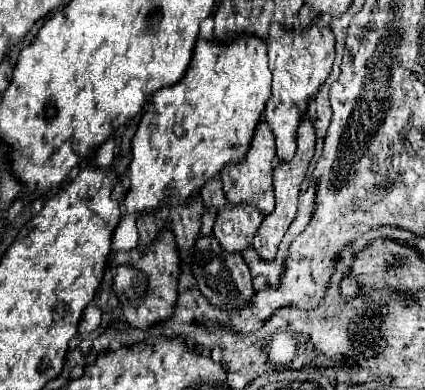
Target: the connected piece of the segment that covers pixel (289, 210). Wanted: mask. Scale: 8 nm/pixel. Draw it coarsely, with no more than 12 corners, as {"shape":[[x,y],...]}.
{"shape":[[306,113],[296,131],[296,155],[274,167],[276,207],[252,241],[272,261],[290,227],[300,185],[316,147]]}

